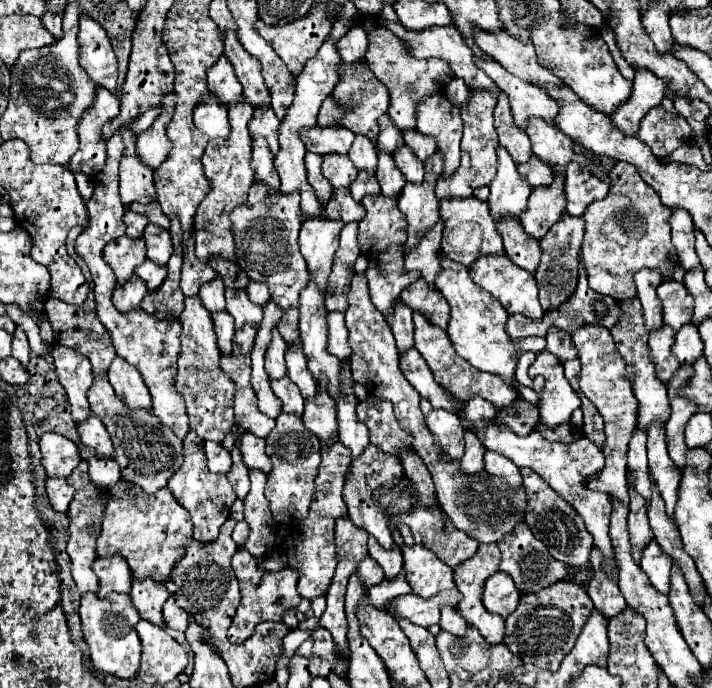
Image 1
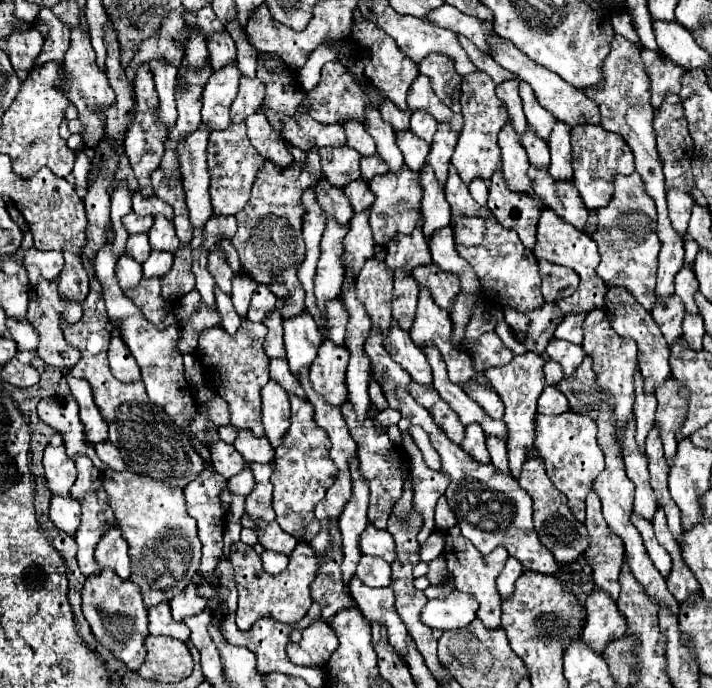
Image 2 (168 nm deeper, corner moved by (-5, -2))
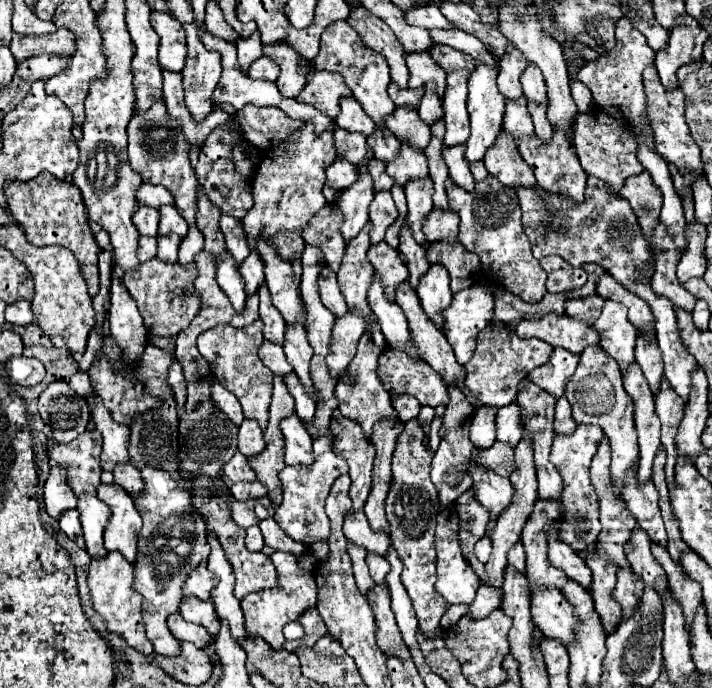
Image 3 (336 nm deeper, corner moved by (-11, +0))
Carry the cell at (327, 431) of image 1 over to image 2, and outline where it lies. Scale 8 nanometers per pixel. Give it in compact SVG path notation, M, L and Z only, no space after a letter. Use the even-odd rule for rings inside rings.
M326 338L320 344L318 356L310 366L310 382L316 392L320 392L330 406L340 406L346 400L346 374L348 350Z

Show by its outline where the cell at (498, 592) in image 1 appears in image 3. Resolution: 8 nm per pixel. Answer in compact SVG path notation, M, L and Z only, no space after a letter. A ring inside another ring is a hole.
M518 542L510 552L508 552L508 566L512 566L518 572L524 572L524 546Z

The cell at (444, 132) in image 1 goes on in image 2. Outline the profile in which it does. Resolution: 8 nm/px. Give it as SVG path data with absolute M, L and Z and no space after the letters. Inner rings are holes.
M418 74L414 84L408 90L408 106L412 110L428 110L438 122L446 122L454 126L454 130L462 130L462 116L454 114L448 106L444 106L438 96L432 90L430 78L424 74Z

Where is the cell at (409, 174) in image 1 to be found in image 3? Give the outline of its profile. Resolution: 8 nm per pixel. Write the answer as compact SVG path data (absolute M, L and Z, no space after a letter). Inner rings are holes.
M396 108L392 116L388 116L386 120L388 130L400 140L406 142L408 146L412 144L412 148L424 152L424 148L428 146L432 134L430 134L430 126L426 126L418 112L412 108Z

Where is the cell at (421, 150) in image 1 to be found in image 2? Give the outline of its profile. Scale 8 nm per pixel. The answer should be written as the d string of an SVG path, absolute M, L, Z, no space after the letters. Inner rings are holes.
M414 110L410 116L410 130L416 136L424 138L428 144L432 142L434 134L436 134L436 126L438 126L438 122L426 110Z

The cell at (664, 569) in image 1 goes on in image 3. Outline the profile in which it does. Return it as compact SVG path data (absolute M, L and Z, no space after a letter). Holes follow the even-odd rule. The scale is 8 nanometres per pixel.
M636 474L628 476L626 486L624 486L624 494L622 494L626 508L634 514L638 526L642 530L646 530L646 534L650 536L650 540L662 548L668 546L666 542L666 530L662 524L662 516L660 516L660 508L658 508L658 492L654 488L652 482L648 484L640 484Z

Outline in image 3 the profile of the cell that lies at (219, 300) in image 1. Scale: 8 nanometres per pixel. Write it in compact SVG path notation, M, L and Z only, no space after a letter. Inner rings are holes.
M222 216L220 218L220 230L226 238L226 250L236 260L236 266L238 266L250 254L242 222L236 218L230 218L230 216Z

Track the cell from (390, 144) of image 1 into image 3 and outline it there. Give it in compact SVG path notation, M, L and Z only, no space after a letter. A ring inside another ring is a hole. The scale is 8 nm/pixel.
M390 84L388 86L388 94L390 94L390 98L392 98L392 102L396 106L408 106L408 108L416 110L420 106L424 90L422 88L420 90L410 90L410 88L400 90L400 88L396 88L396 84Z

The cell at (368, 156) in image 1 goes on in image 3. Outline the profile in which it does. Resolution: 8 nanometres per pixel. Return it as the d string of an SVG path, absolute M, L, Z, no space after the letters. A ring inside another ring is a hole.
M344 98L340 100L340 114L336 118L336 124L348 132L360 132L364 136L372 136L376 126L372 120L364 114L362 106L354 98Z

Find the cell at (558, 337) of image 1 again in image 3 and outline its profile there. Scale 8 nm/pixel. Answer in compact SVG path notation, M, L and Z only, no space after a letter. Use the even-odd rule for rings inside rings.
M598 294L588 296L588 298L578 298L578 300L568 300L566 304L566 314L572 318L580 318L586 324L594 324L596 318L600 316L600 310L604 306L604 298L600 298Z

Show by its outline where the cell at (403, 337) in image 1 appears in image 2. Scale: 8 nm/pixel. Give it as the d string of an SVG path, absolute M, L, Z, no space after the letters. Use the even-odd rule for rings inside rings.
M398 270L394 274L394 296L392 296L392 314L398 326L402 330L410 330L414 322L414 312L416 312L416 302L418 302L418 282L410 272Z

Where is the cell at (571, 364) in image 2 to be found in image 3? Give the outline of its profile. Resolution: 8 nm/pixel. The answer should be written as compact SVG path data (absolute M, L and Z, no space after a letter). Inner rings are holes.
M548 314L540 320L522 320L516 326L520 338L539 338L550 346L560 346L572 354L580 354L586 346L598 344L598 334L592 326L584 324L578 318Z

